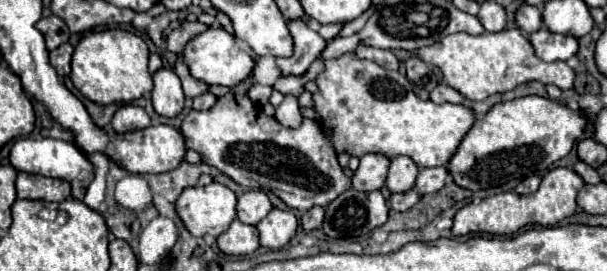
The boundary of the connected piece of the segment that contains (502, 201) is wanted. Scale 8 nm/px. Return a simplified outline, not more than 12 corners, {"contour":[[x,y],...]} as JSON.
{"contour":[[552,169],[532,195],[500,193],[454,215],[454,235],[512,235],[576,213],[584,181]]}

